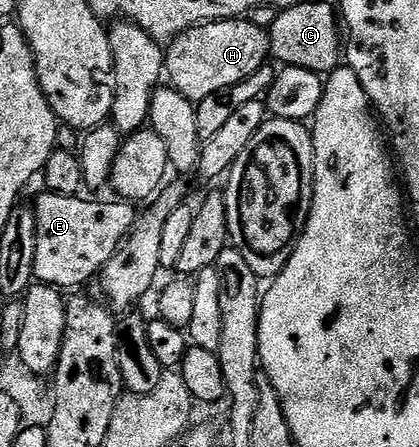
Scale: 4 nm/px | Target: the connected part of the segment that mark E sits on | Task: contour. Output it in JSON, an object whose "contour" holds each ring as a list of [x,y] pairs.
{"contour":[[[42,192],[38,199],[32,202],[36,216],[36,256],[34,257],[34,277],[39,283],[47,286],[67,288],[66,286],[82,286],[89,278],[97,279],[102,273],[102,267],[112,260],[130,231],[134,229],[136,210],[126,202],[89,202],[86,196],[73,194],[51,194]]]}

